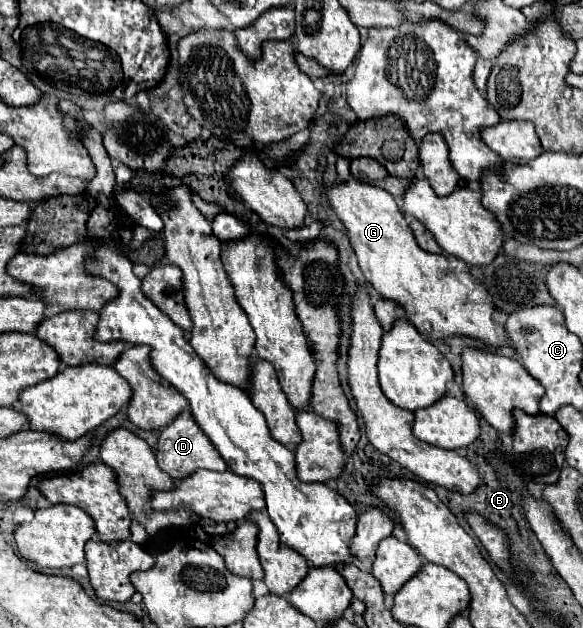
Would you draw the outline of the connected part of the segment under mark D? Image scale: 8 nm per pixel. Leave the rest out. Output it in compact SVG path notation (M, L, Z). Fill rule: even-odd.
M189 410L181 412L169 426L165 426L161 430L159 450L157 450L157 462L159 462L161 470L165 474L169 474L171 478L175 478L175 480L183 480L183 478L191 476L193 472L201 470L201 468L205 468L205 470L217 470L217 472L225 472L227 470L227 464L223 462L223 458L215 450L215 446L211 444L211 440L195 424L195 418L193 418L193 414Z

